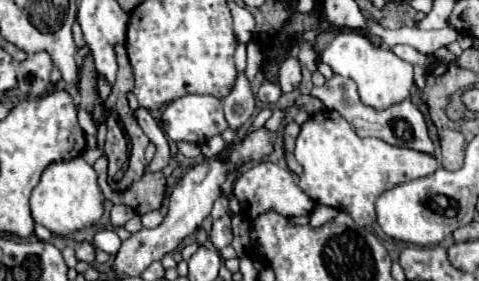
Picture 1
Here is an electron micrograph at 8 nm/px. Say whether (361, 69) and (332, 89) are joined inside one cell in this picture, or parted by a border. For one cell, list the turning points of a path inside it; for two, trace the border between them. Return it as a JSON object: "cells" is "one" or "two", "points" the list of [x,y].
{"cells":"two","points":[[334,74],[353,80],[357,85],[357,92],[361,102],[365,106],[370,106],[378,111],[412,98]]}

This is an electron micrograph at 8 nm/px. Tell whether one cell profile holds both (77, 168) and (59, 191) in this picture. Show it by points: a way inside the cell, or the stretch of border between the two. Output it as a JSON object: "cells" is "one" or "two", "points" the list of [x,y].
{"cells":"one","points":[[63,174]]}

